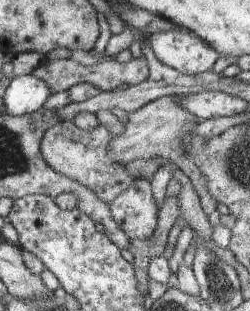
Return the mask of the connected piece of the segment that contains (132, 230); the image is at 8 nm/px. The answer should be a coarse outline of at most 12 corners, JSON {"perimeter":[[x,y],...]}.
{"perimeter":[[148,180],[109,206],[128,237],[153,238],[159,207]]}

